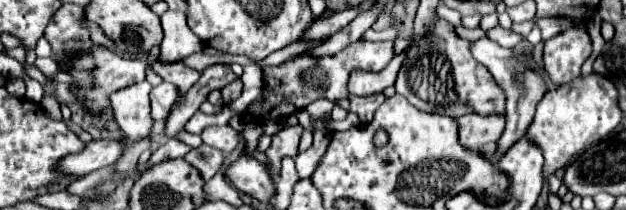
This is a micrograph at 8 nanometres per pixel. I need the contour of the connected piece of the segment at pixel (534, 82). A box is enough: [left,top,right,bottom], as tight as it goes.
[472,37,546,163]

